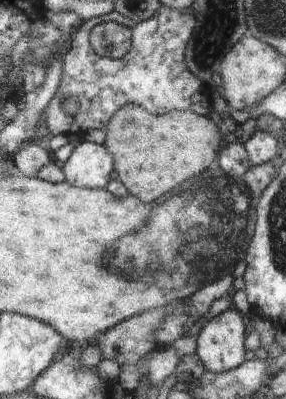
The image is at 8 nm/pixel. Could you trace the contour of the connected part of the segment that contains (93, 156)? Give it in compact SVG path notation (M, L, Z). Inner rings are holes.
M81 141L71 153L71 157L61 164L64 174L64 182L79 188L106 189L110 183L111 172L114 170L114 162L104 145L96 145Z

